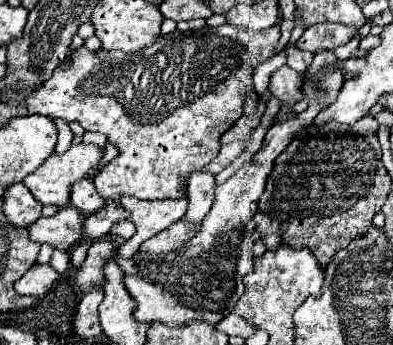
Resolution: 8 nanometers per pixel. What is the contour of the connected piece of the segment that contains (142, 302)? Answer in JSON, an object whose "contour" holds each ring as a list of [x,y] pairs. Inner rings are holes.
{"contour":[[[323,50],[313,56],[311,66],[307,68],[307,76],[303,82],[303,90],[309,96],[309,106],[305,112],[281,122],[273,124],[267,132],[261,150],[255,158],[245,164],[235,176],[231,176],[225,184],[217,186],[215,202],[211,212],[205,216],[201,230],[187,242],[183,248],[177,248],[169,254],[149,254],[149,252],[135,252],[131,258],[121,258],[117,254],[115,244],[109,238],[99,238],[91,244],[85,262],[75,272],[75,286],[81,292],[89,292],[91,288],[101,288],[105,284],[103,268],[109,260],[117,262],[123,270],[123,284],[129,296],[135,300],[137,308],[133,310],[133,318],[137,322],[165,322],[171,326],[187,324],[191,320],[205,320],[209,324],[217,324],[225,312],[231,312],[245,290],[245,276],[253,268],[253,254],[251,254],[251,218],[257,214],[257,202],[263,194],[267,176],[271,174],[275,158],[287,148],[293,136],[309,124],[317,112],[335,100],[343,80],[347,78],[343,72],[335,72],[339,58],[331,52]],[[323,88],[329,94],[327,102],[315,100],[315,90]]]}

